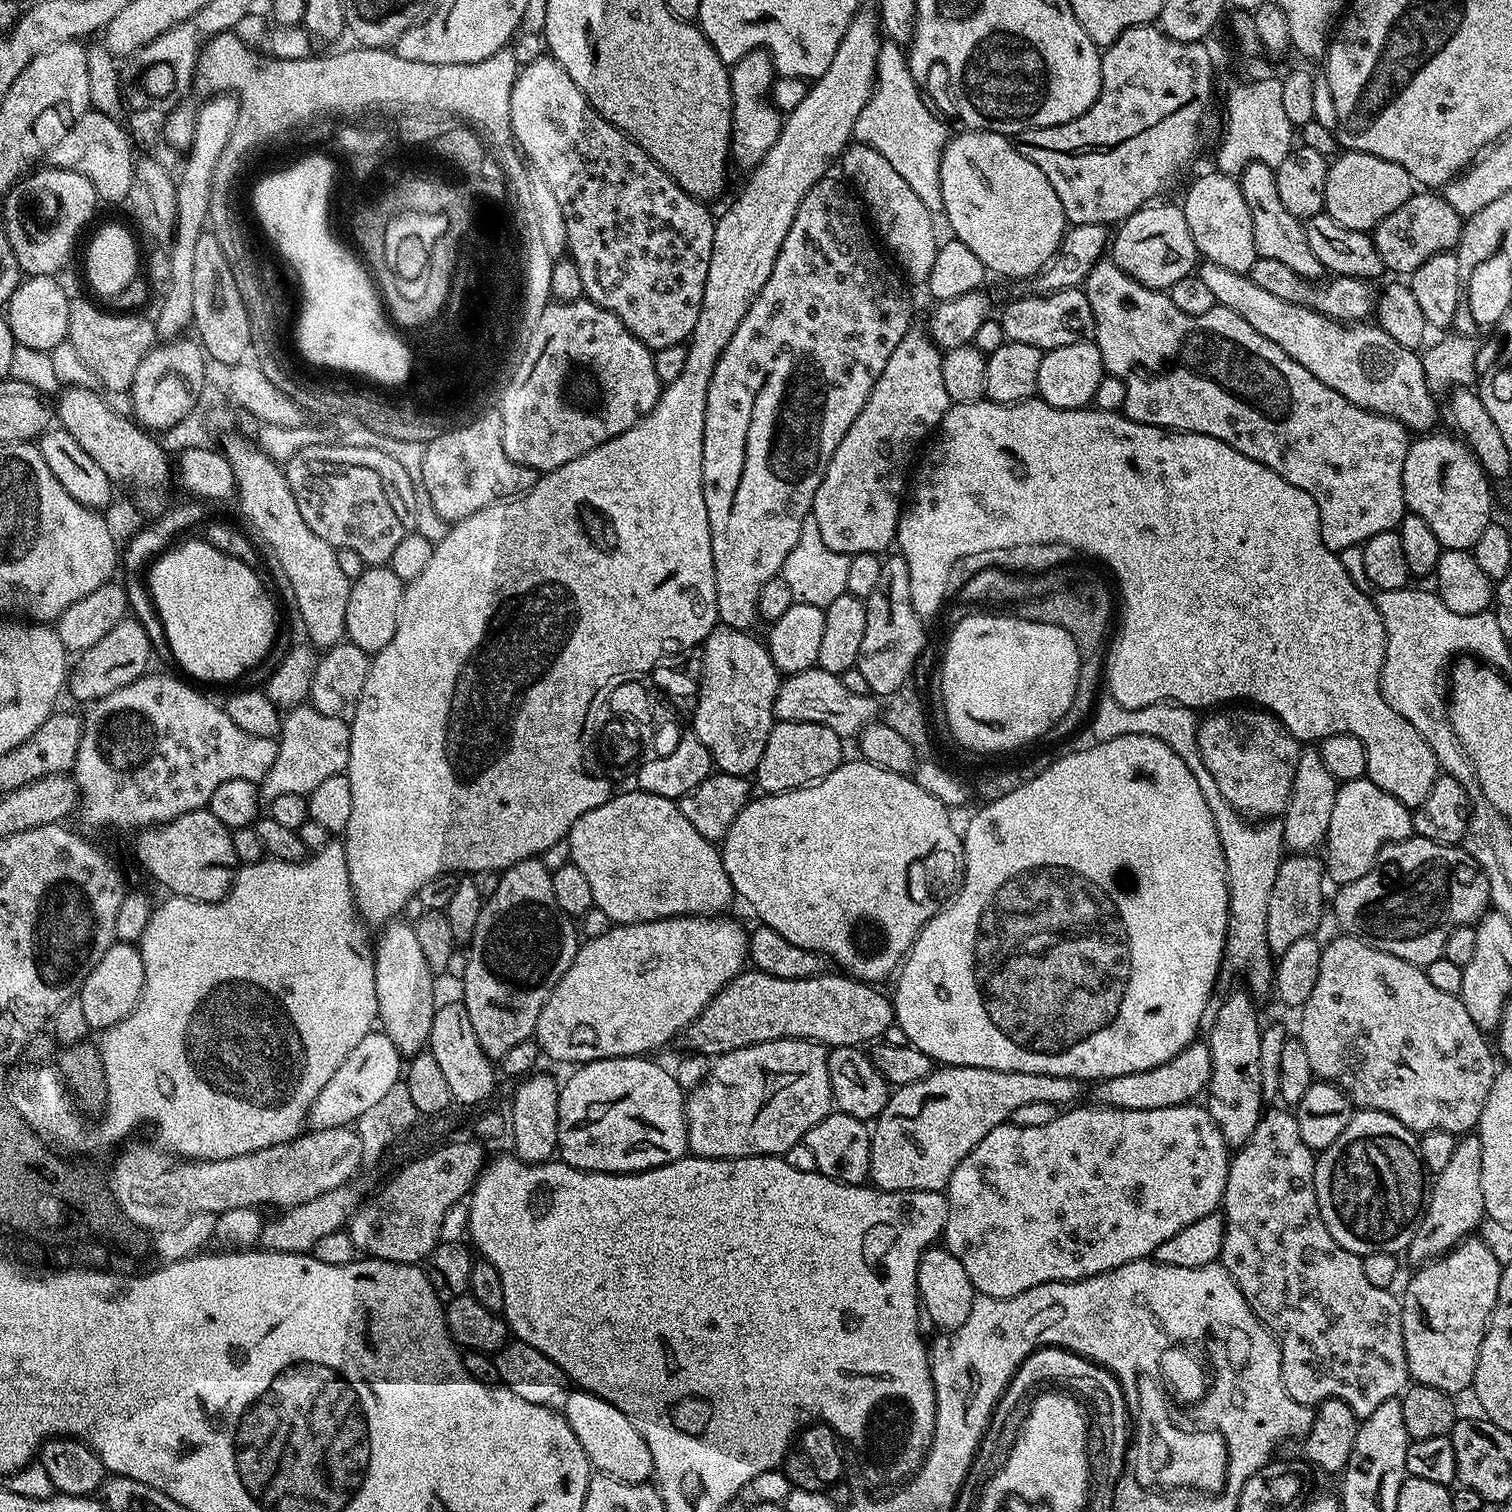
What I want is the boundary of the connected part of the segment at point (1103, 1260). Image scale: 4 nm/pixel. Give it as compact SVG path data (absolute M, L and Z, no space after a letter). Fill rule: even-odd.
M1189 1102L1170 1106L1162 1110L1118 1110L1117 1108L1080 1108L1072 1106L1061 1111L1054 1122L1046 1122L1046 1126L1018 1126L1011 1122L999 1124L962 1162L958 1162L958 1170L950 1174L950 1182L946 1189L948 1213L946 1226L942 1233L943 1247L947 1248L962 1267L970 1274L970 1282L981 1296L994 1298L1014 1298L1034 1286L1042 1286L1050 1282L1063 1280L1085 1280L1103 1272L1114 1270L1118 1266L1126 1266L1135 1260L1151 1257L1166 1238L1174 1238L1178 1230L1186 1230L1190 1222L1198 1222L1198 1218L1206 1218L1206 1214L1217 1211L1221 1207L1226 1190L1226 1174L1230 1149L1222 1138L1214 1118L1210 1118L1207 1107L1199 1103Z

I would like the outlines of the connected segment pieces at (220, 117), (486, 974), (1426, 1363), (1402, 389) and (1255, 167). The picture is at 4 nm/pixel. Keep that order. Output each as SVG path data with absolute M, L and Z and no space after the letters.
M219 93L209 97L210 99L201 109L198 108L195 120L195 132L192 135L191 146L187 151L187 156L182 168L181 176L178 176L175 192L175 212L176 212L176 229L173 232L173 238L170 242L168 253L171 258L170 272L171 282L170 290L163 293L161 297L162 304L157 316L154 316L156 325L156 335L164 342L181 337L185 332L184 329L191 327L194 306L194 255L195 245L198 238L206 230L208 224L209 204L211 200L211 180L213 180L213 170L218 156L228 144L228 138L234 130L237 122L237 114L240 109L239 99L231 93Z
M540 858L531 860L523 860L514 866L504 869L499 873L496 889L492 893L487 893L484 901L484 909L478 914L478 926L474 930L468 948L468 961L464 964L464 996L462 1002L466 1006L466 1014L470 1014L470 1023L474 1025L474 1034L478 1034L478 1042L482 1046L484 1053L488 1055L488 1059L493 1062L499 1062L502 1054L506 1054L506 1050L511 1050L513 1046L518 1046L518 1042L529 1039L535 1033L536 1023L538 1022L538 1014L542 1014L542 1006L546 1006L546 1002L550 998L550 994L558 986L558 982L562 982L562 978L566 974L566 970L570 970L570 962L574 962L576 950L578 947L578 928L574 923L573 917L566 915L562 910L562 906L558 906L558 898L554 898L554 882L552 881L552 873L546 868Z
M1479 1238L1463 1239L1456 1247L1450 1249L1445 1255L1439 1259L1429 1260L1428 1263L1421 1263L1417 1267L1416 1273L1408 1280L1408 1293L1402 1296L1400 1305L1400 1313L1402 1314L1402 1342L1406 1350L1406 1362L1408 1363L1408 1375L1415 1383L1422 1386L1434 1386L1434 1390L1442 1390L1449 1394L1457 1394L1456 1392L1464 1392L1473 1387L1476 1378L1476 1367L1478 1366L1478 1354L1482 1346L1482 1338L1484 1332L1488 1329L1488 1317L1492 1315L1496 1299L1498 1298L1498 1282L1502 1265L1498 1262L1498 1258L1494 1258L1494 1254L1490 1254L1490 1246L1486 1246L1486 1242Z
M1204 262L1199 265L1198 274L1219 307L1234 310L1234 314L1250 322L1262 338L1270 338L1270 342L1286 350L1298 366L1306 366L1318 382L1326 382L1330 390L1338 390L1338 394L1354 402L1354 406L1394 418L1416 434L1427 434L1437 427L1437 397L1427 384L1421 357L1411 348L1398 346L1398 342L1375 323L1332 320L1312 308L1277 298L1262 290L1262 286L1254 286L1247 274L1226 270L1226 266Z
M1254 161L1244 168L1244 172L1238 177L1238 183L1242 190L1242 198L1246 198L1246 206L1252 215L1257 257L1278 258L1278 262L1290 266L1294 274L1313 282L1319 281L1325 275L1326 269L1310 251L1301 220L1290 214L1286 206L1282 206L1282 198L1278 198L1278 182L1274 169L1262 162Z

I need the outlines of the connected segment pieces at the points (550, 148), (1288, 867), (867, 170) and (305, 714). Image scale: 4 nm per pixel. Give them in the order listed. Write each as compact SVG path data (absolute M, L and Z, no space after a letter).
M551 54L540 56L534 62L523 65L517 71L516 81L510 94L510 126L517 149L522 154L524 151L525 158L536 167L534 169L535 175L541 176L549 184L550 191L558 197L558 202L562 206L562 214L566 218L566 234L568 235L567 251L582 273L585 297L593 300L598 306L613 312L622 322L622 326L626 326L626 330L630 330L630 334L634 334L634 338L641 340L646 347L654 352L658 349L664 349L666 346L684 344L694 330L694 322L698 322L698 310L702 310L702 294L706 290L706 273L710 270L710 254L714 250L716 222L713 213L708 213L709 205L703 200L695 200L693 196L686 194L682 190L682 186L678 186L678 182L674 182L670 178L670 174L666 174L666 170L662 170L662 166L655 164L621 128L615 128L606 118L602 118L602 114L598 114L598 110L594 110L594 106L588 101L586 94L582 94L582 90L578 90L574 78L570 78L570 74L566 74L566 70Z
M1288 854L1281 859L1280 869L1270 890L1270 902L1266 906L1266 942L1273 954L1290 950L1298 938L1313 935L1326 912L1326 869L1316 854Z
M859 142L849 145L840 159L845 174L858 188L857 193L867 210L879 239L885 242L885 249L894 256L904 270L905 279L920 285L927 283L930 269L937 258L939 241L934 236L934 216L923 205L918 194L910 189L898 170L890 165L885 157L873 148Z
M311 706L291 709L283 717L278 737L278 758L274 766L264 776L259 785L261 797L270 802L281 794L307 796L326 778L334 778L347 773L350 762L349 721L342 718L329 718L327 714L318 714Z

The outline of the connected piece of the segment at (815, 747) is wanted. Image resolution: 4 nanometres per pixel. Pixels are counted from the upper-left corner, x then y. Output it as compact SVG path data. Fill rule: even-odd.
M814 722L773 723L766 738L766 750L762 750L762 759L758 761L754 773L754 784L764 794L774 792L793 792L795 788L806 788L817 780L824 780L838 765L845 763L845 741L830 726Z

